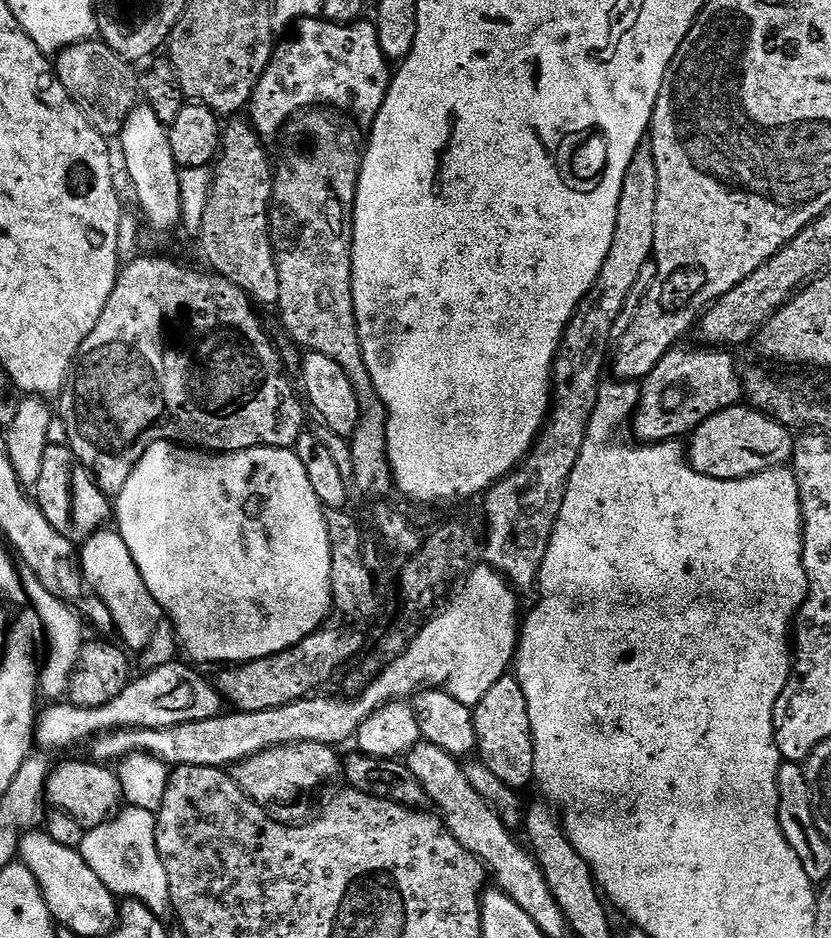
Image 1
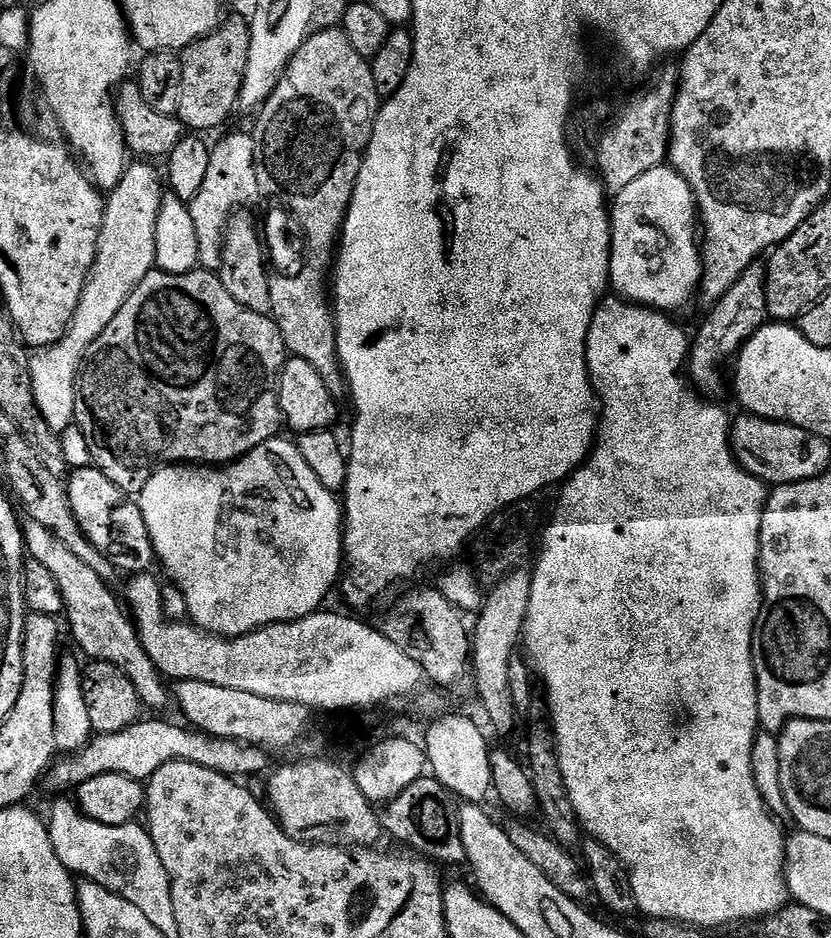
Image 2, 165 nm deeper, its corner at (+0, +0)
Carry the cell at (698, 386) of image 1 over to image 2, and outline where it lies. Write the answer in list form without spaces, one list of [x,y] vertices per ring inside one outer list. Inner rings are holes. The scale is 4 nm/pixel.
[[[757,262],[755,264],[752,264],[747,268],[746,270],[742,270],[742,278],[738,278],[738,282],[734,282],[734,286],[730,286],[730,290],[726,290],[726,294],[722,297],[722,299],[715,301],[711,305],[712,309],[709,310],[708,312],[708,317],[705,318],[704,321],[701,322],[700,324],[700,329],[697,330],[696,336],[694,332],[694,339],[691,341],[690,344],[690,351],[688,353],[688,359],[686,361],[686,372],[687,375],[690,377],[691,383],[694,385],[695,391],[699,393],[701,397],[704,398],[709,398],[708,396],[716,396],[719,394],[720,391],[723,390],[723,388],[726,388],[726,376],[724,380],[724,363],[731,361],[733,357],[739,353],[740,349],[744,347],[744,343],[749,340],[753,334],[756,333],[756,329],[758,328],[763,328],[765,323],[766,323],[766,311],[767,311],[767,306],[766,306],[766,274],[768,273],[767,267],[763,263]]]

